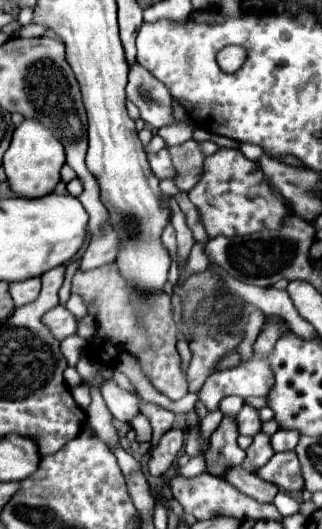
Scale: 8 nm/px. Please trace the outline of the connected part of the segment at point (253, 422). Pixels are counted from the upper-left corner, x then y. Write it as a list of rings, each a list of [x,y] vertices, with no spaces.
[[[245,403],[237,415],[237,425],[239,425],[241,435],[251,435],[251,437],[257,435],[261,431],[261,425],[263,425],[263,421],[259,419],[259,409]]]

